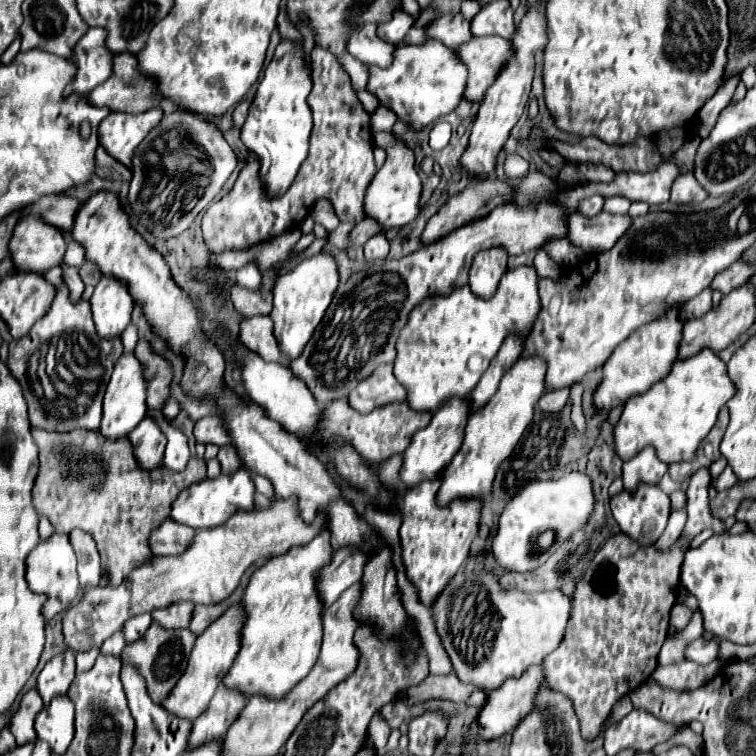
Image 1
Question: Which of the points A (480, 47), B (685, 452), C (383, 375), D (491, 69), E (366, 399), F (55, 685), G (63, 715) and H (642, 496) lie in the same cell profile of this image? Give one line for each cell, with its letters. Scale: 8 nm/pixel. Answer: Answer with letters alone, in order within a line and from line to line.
A D
B
C E
F
G
H

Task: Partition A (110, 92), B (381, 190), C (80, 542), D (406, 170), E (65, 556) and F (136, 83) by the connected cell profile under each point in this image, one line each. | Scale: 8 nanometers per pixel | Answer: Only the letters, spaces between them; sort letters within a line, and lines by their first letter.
A F
B D
C
E

